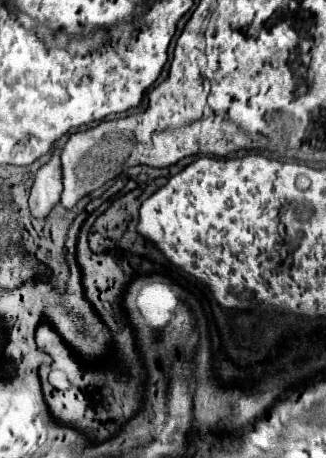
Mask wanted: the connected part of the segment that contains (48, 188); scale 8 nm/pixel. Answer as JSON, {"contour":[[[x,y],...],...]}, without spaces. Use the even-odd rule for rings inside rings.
{"contour":[[[54,147],[52,159],[42,165],[34,175],[34,185],[30,193],[30,211],[34,217],[46,217],[48,211],[60,201],[62,193],[62,163],[60,147]]]}

